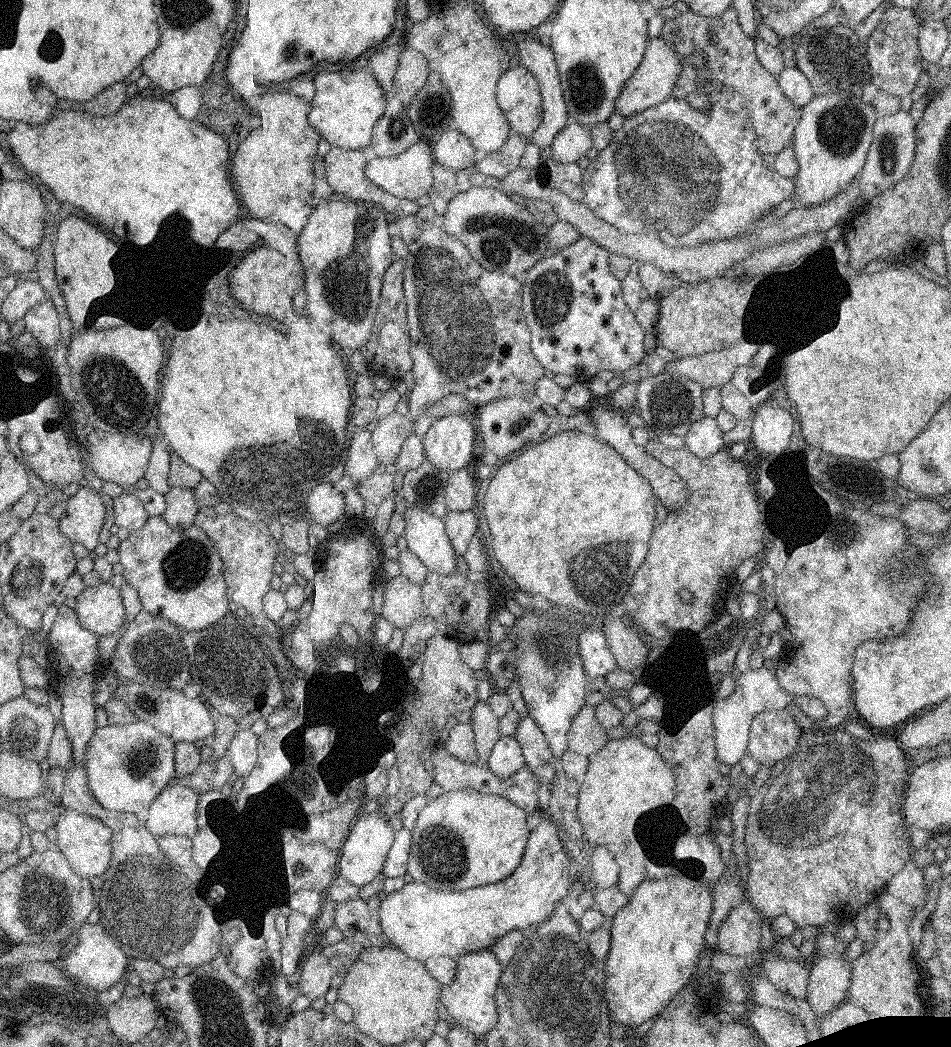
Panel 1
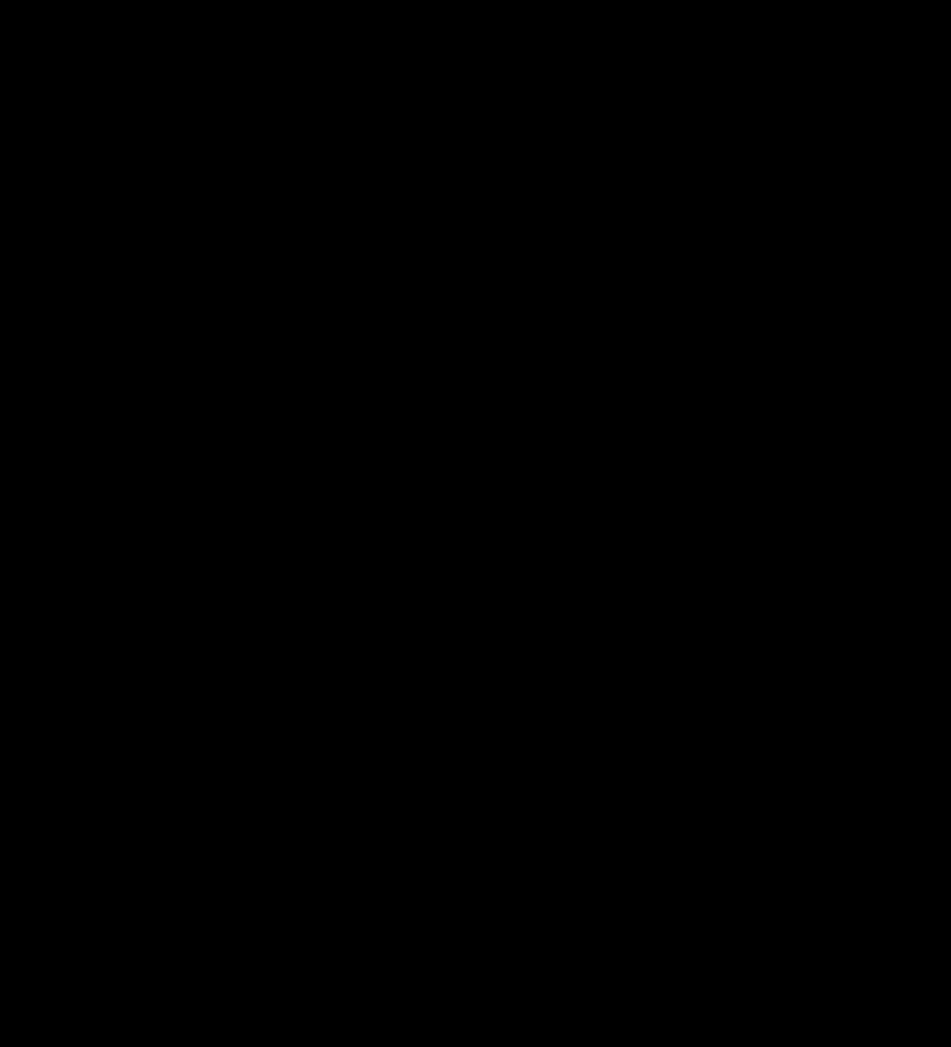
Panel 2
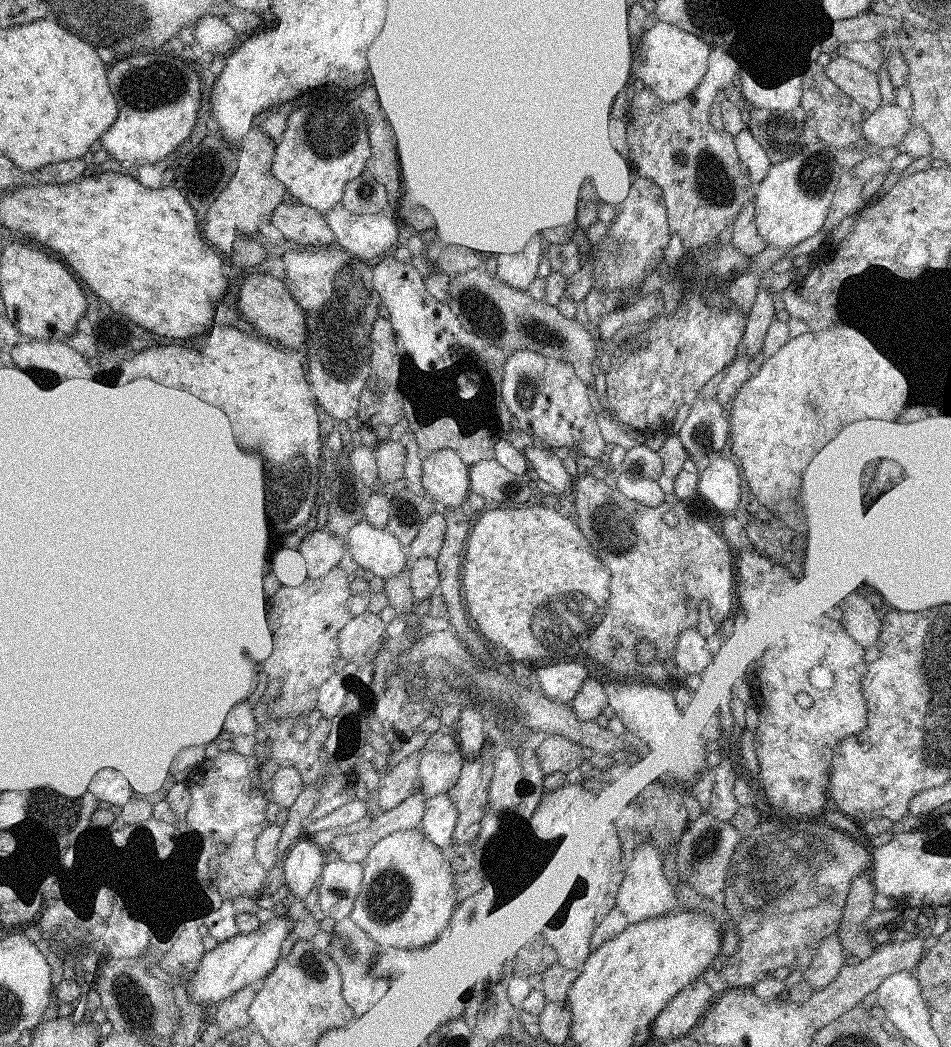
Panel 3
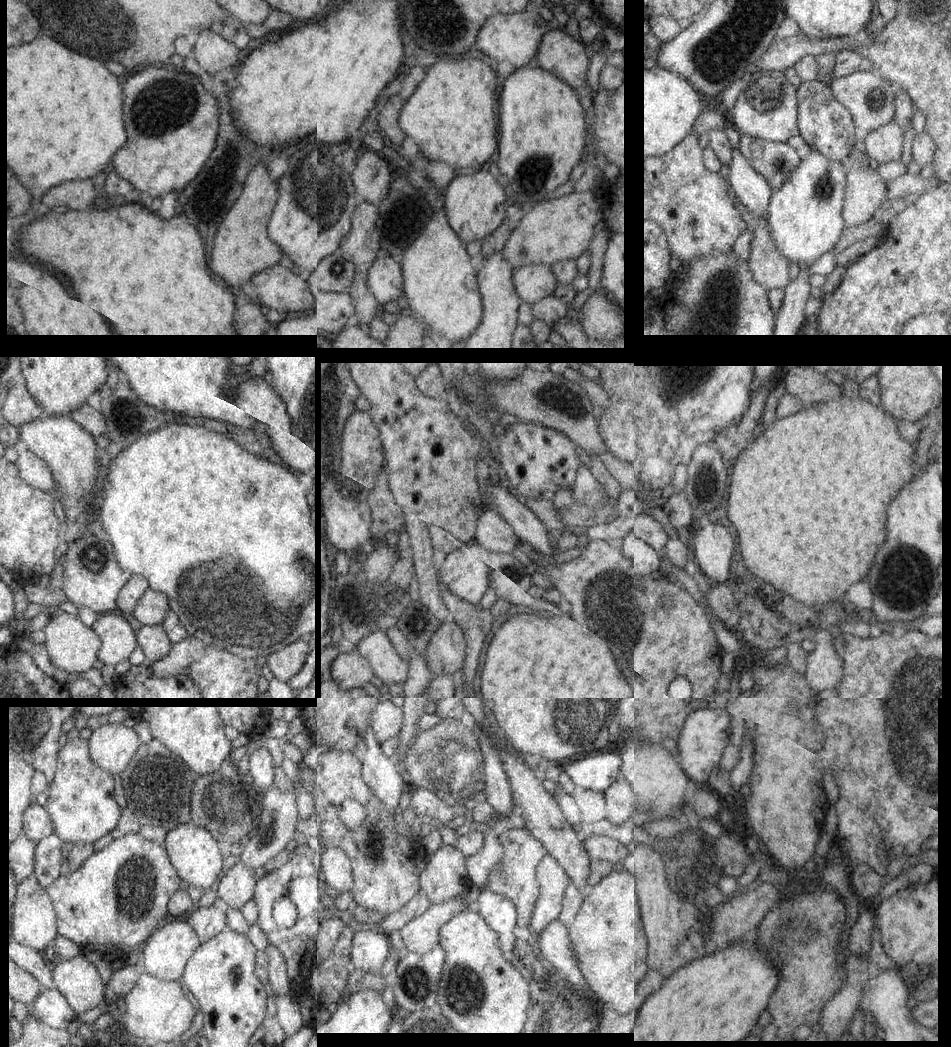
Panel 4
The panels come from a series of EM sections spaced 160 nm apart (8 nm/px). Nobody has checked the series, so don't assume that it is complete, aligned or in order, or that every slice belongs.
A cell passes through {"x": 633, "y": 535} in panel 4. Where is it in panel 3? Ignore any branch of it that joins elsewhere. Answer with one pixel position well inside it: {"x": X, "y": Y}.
{"x": 645, "y": 492}

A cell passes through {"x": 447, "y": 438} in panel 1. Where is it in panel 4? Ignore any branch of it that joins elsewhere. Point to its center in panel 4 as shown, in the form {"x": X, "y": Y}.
{"x": 465, "y": 573}

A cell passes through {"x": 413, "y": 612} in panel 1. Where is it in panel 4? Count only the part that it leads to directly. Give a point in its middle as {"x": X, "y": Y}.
{"x": 387, "y": 721}

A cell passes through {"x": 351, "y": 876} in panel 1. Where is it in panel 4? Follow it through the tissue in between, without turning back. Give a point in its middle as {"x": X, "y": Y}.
{"x": 370, "y": 951}

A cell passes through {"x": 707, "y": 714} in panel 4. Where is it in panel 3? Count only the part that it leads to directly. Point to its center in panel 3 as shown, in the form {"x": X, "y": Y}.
{"x": 693, "y": 655}

